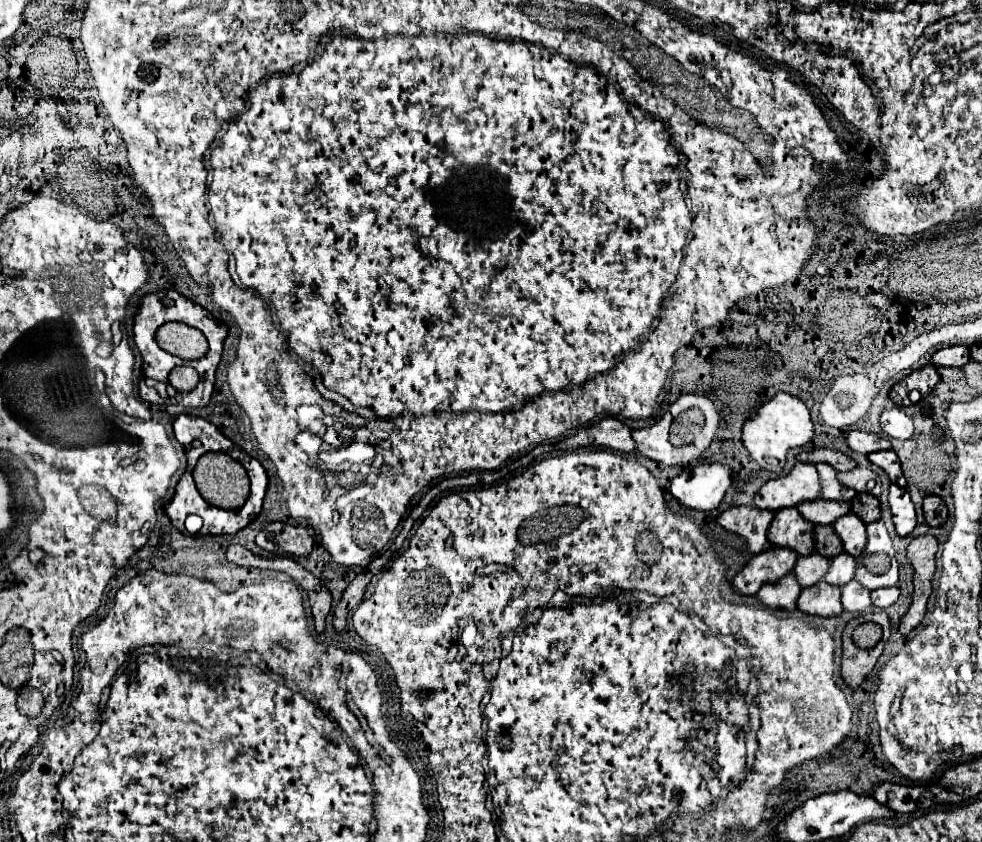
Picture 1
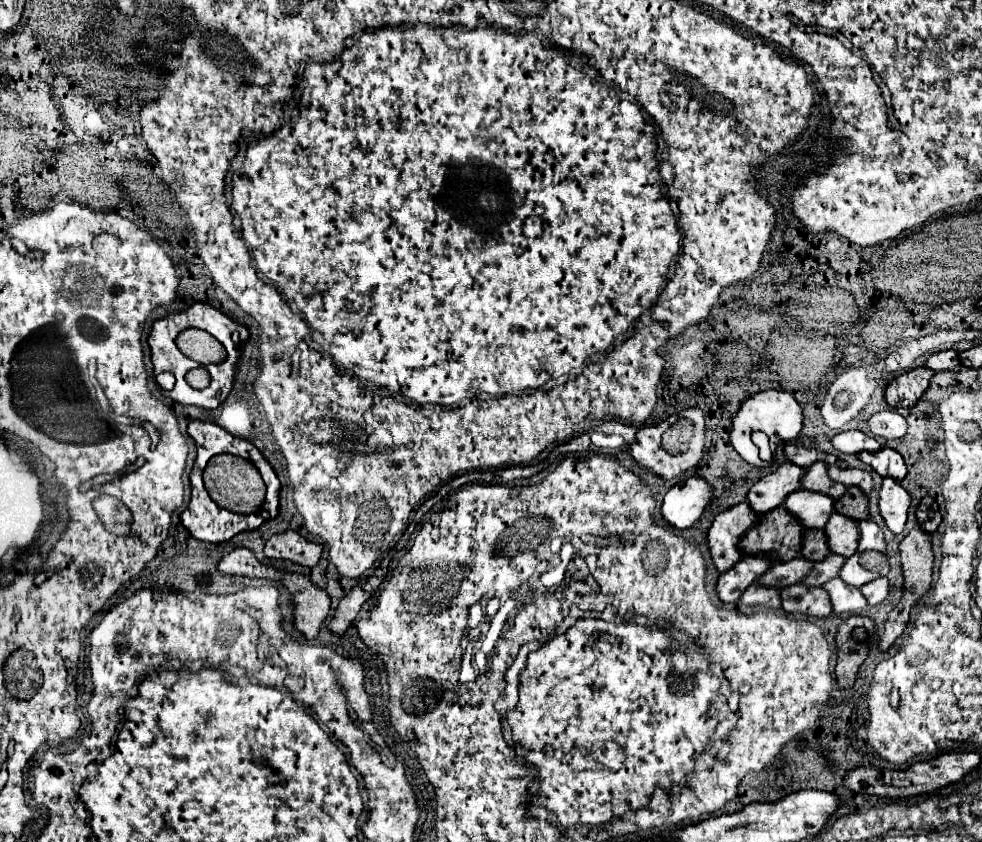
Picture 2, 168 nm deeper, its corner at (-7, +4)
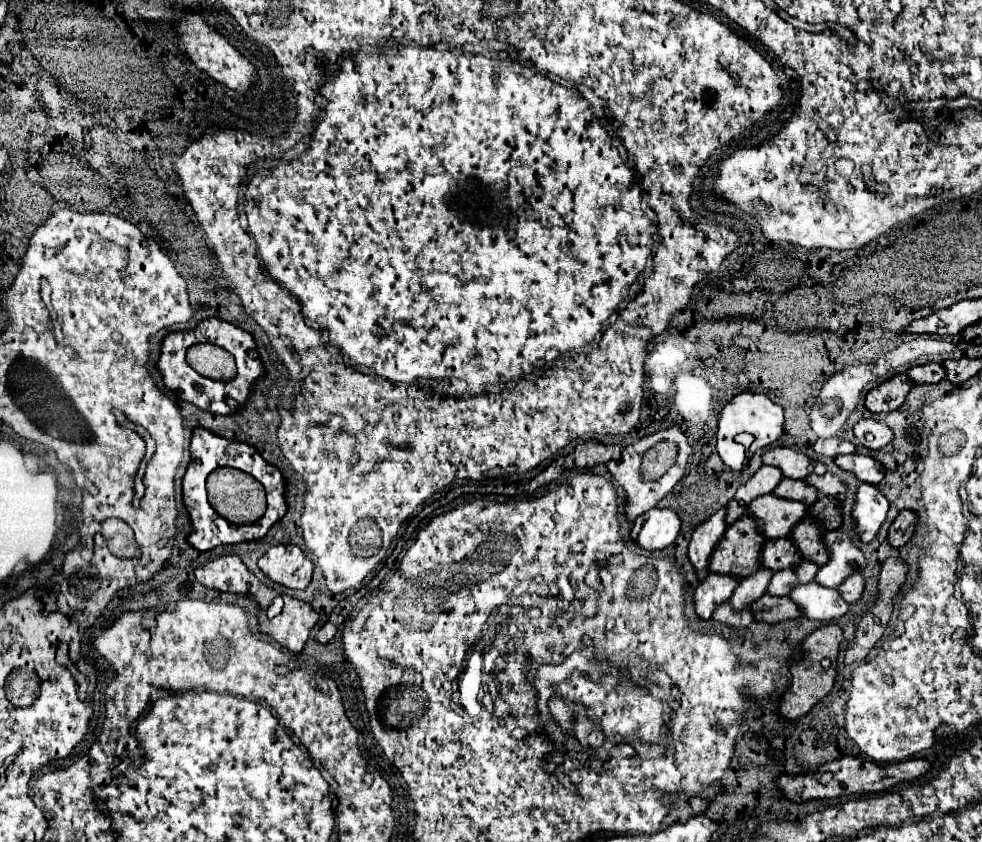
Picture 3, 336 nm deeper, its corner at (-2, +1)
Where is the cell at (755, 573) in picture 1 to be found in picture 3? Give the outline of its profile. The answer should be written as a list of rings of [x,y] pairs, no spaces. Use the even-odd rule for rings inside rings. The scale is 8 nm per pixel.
[[[710,573],[696,589],[694,589],[694,609],[696,615],[700,619],[710,619],[712,611],[726,603],[732,595],[732,591],[736,589],[736,585],[740,583],[740,579],[728,577],[728,575],[716,575]]]

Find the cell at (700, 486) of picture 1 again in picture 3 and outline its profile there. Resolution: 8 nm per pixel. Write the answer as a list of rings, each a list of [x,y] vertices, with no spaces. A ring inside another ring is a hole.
[[[652,509],[634,521],[630,539],[644,551],[662,551],[680,533],[680,519],[670,509]]]

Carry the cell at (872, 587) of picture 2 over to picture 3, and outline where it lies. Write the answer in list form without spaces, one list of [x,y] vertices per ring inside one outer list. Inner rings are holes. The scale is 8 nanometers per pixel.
[[[856,571],[854,575],[846,577],[842,581],[842,587],[838,587],[838,591],[840,591],[842,599],[846,599],[846,603],[854,603],[864,591],[864,577],[862,577],[862,573]]]

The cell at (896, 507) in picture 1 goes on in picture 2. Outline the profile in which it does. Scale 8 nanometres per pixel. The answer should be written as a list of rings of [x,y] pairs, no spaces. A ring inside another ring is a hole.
[[[885,478],[881,492],[879,492],[879,510],[881,510],[881,516],[887,524],[887,528],[893,534],[903,532],[903,528],[907,524],[909,506],[911,506],[909,492],[897,480]]]

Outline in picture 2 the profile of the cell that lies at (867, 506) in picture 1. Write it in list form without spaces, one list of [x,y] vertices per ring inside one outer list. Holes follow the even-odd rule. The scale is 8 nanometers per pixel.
[[[847,488],[847,492],[835,500],[835,510],[853,520],[869,518],[869,496],[861,488]]]

